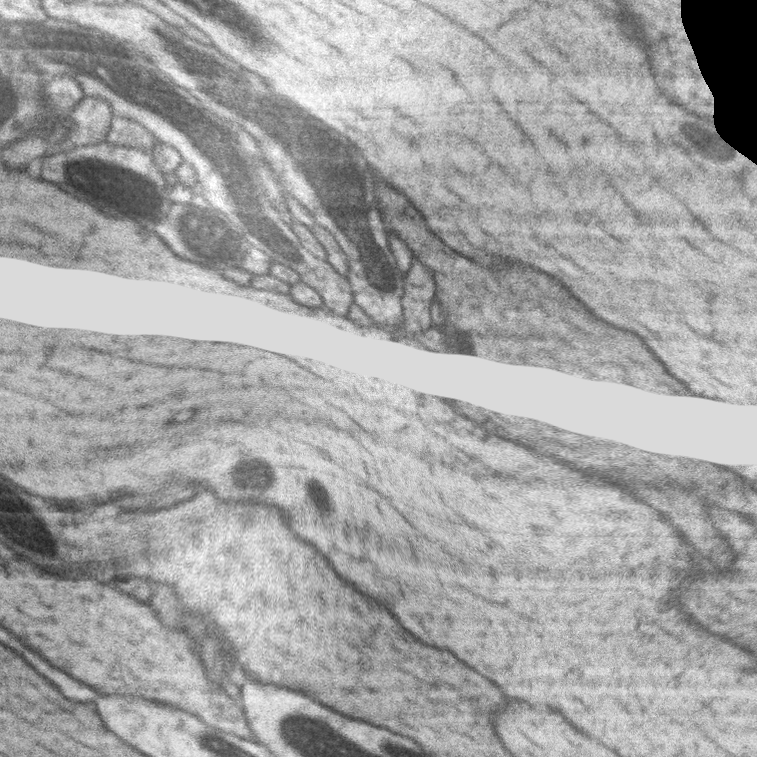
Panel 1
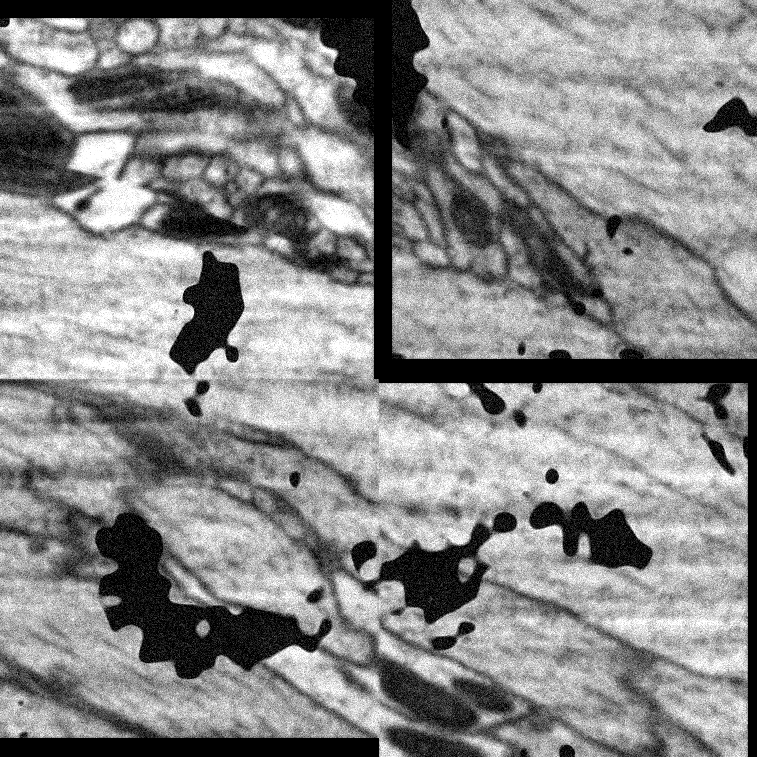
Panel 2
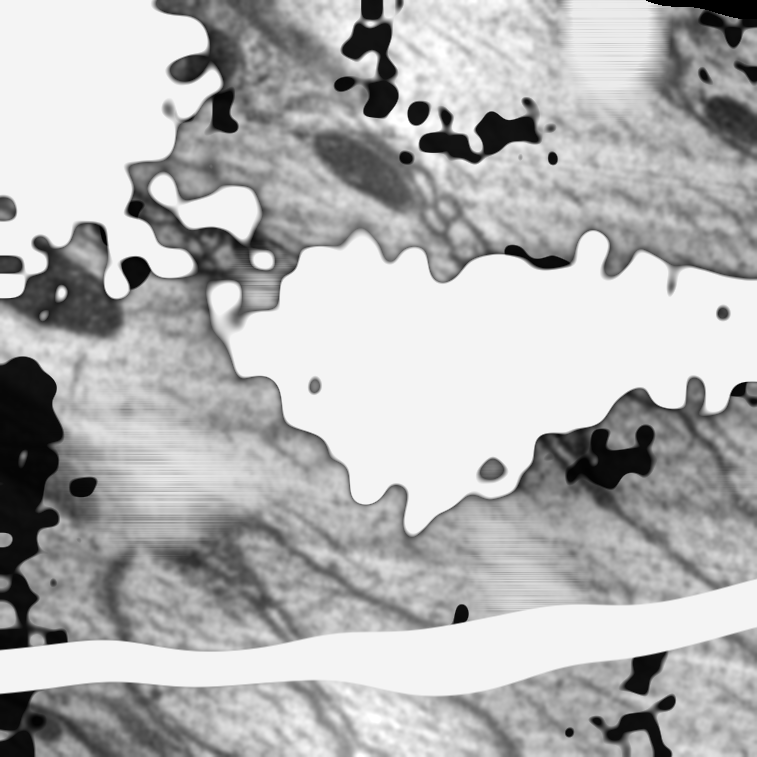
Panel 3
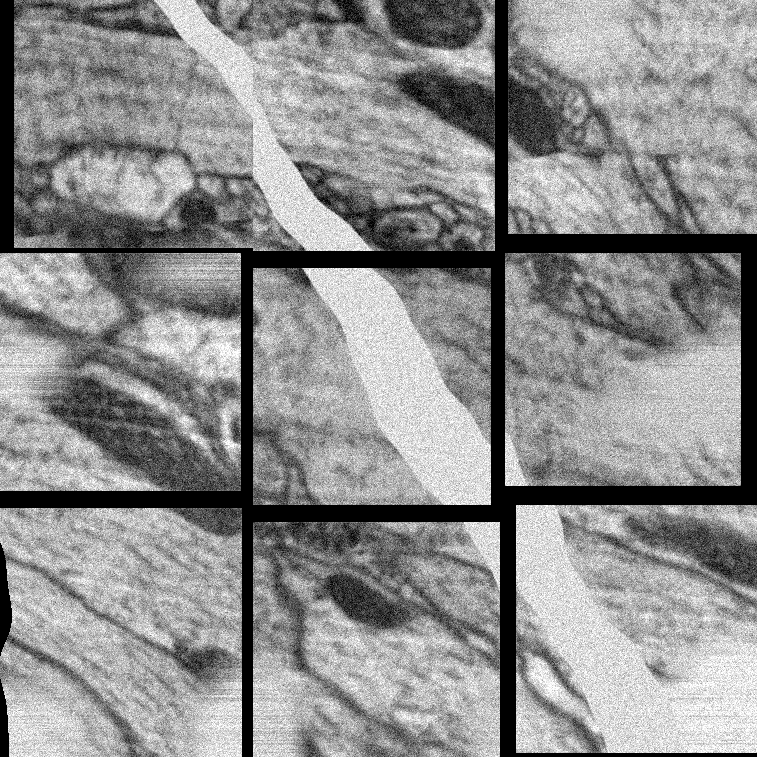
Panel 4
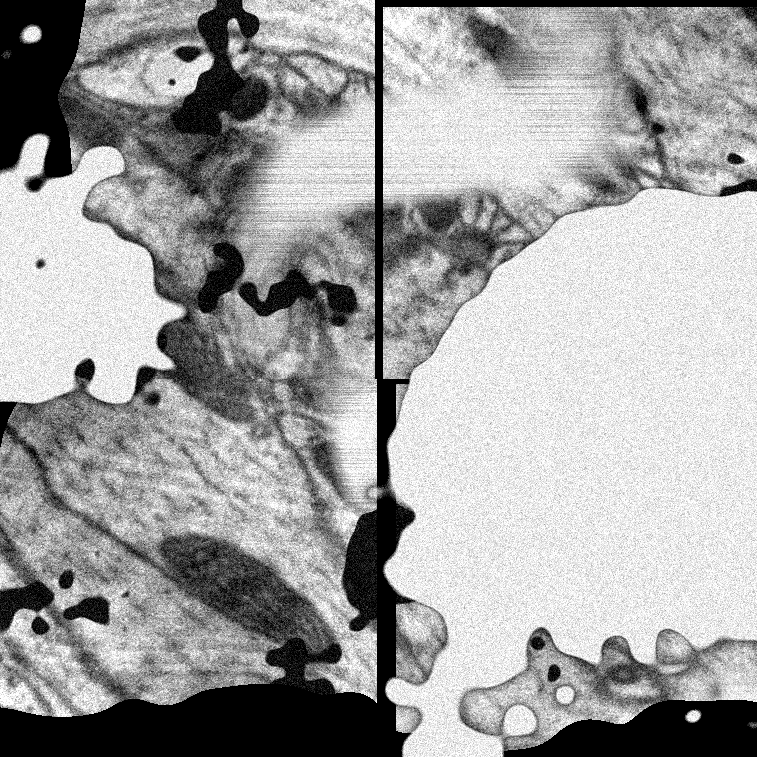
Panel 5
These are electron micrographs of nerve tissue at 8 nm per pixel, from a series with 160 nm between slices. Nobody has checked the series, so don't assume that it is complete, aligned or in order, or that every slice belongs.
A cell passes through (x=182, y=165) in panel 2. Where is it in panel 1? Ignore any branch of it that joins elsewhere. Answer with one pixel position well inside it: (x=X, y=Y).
(x=125, y=133)

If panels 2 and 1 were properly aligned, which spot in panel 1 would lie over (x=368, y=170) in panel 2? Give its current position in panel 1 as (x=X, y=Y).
(x=315, y=207)

